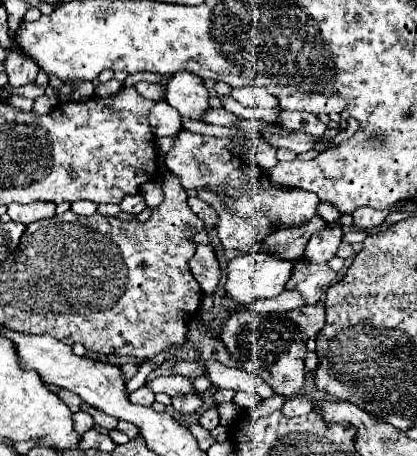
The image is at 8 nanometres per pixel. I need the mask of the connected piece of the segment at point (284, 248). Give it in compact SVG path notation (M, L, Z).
M313 216L303 226L285 226L277 232L271 232L255 250L267 252L279 260L295 260L305 250L305 242L309 242L311 234L321 230L325 220L321 216Z

